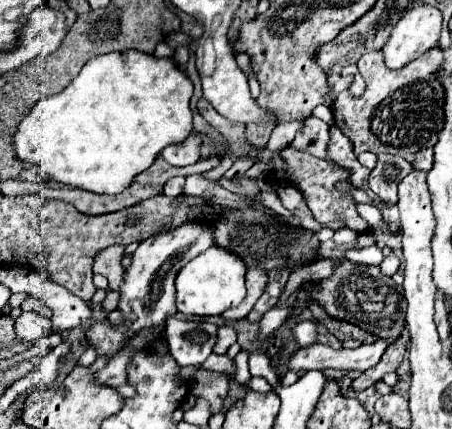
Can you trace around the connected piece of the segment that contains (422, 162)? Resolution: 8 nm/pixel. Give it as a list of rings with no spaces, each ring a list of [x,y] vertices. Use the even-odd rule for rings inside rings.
[[[421,149],[413,161],[413,171],[429,171],[433,167],[433,149]]]

